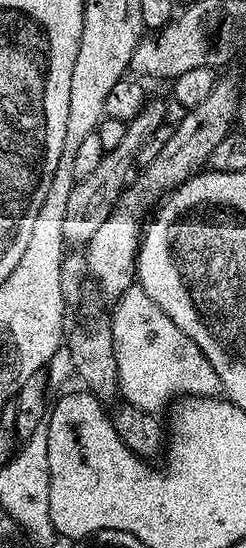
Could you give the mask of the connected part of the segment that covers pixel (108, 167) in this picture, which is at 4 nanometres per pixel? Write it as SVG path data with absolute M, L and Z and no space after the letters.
M152 99L143 108L137 110L133 119L127 120L128 128L116 148L104 152L102 161L94 168L94 173L90 173L85 179L77 179L72 185L70 201L66 201L66 221L62 221L62 233L65 244L80 243L86 245L98 233L102 221L106 221L117 210L120 194L124 191L124 182L128 179L132 167L136 163L138 149L142 149L142 141L158 129L158 125L169 118L168 107L160 99Z

